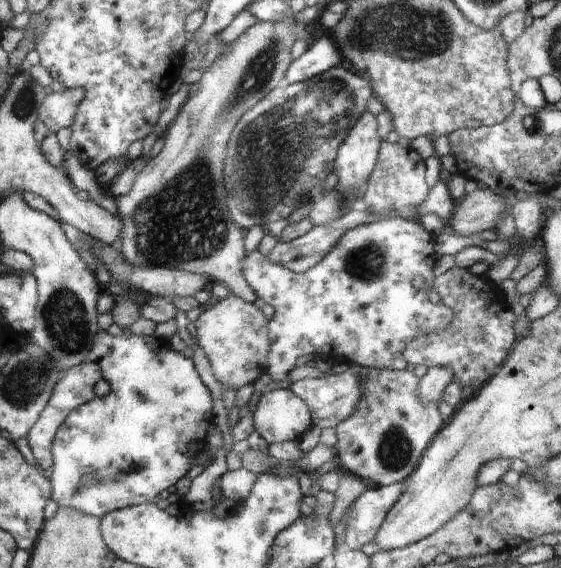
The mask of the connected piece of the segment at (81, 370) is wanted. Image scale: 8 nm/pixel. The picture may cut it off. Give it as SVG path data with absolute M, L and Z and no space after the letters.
M87 361L86 363L80 363L67 369L60 379L60 382L54 386L52 398L48 400L46 408L40 413L40 418L36 420L36 424L30 428L26 436L32 454L34 455L34 460L36 460L37 464L40 465L43 470L52 468L53 456L51 446L58 428L62 426L62 423L66 420L66 416L68 416L70 412L96 397L94 386L101 378L102 374L98 363Z

